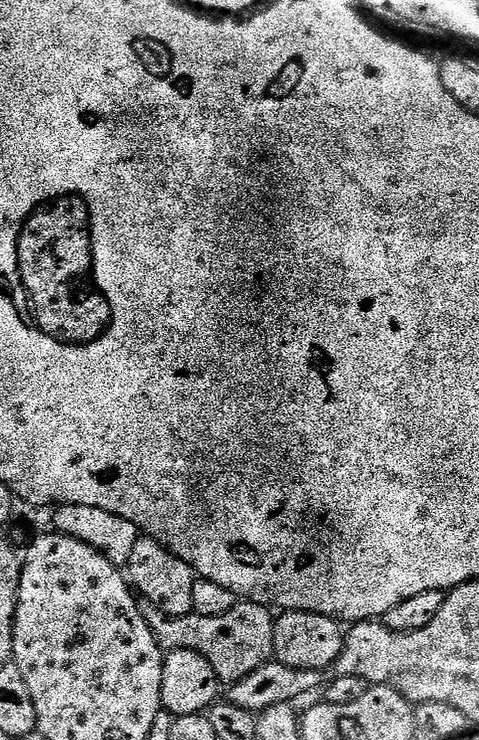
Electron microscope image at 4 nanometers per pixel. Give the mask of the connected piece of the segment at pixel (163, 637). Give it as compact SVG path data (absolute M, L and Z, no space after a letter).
M238 602L234 610L218 614L218 618L195 614L184 617L166 616L159 608L148 606L144 608L144 616L148 619L148 625L152 627L152 633L161 648L181 648L202 654L216 671L216 679L224 686L231 686L246 679L250 673L269 663L274 656L272 647L276 621L273 613L263 604Z

